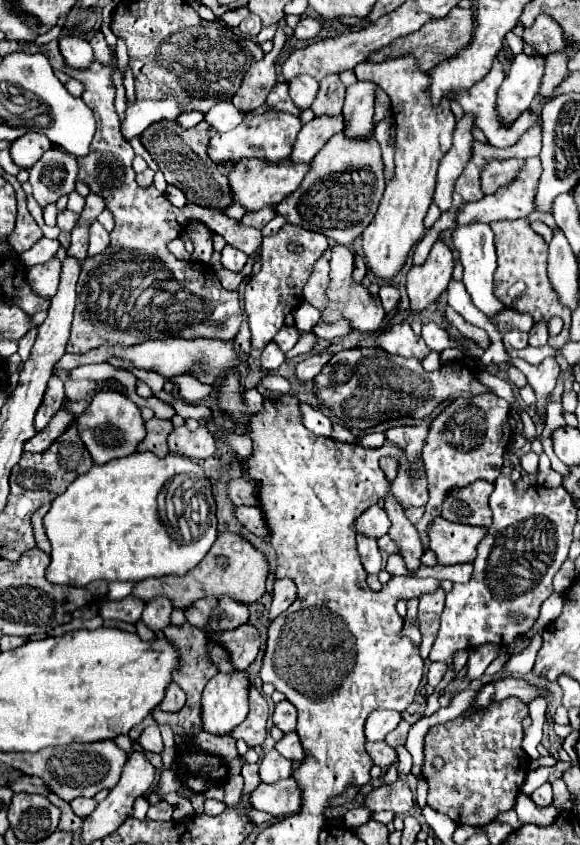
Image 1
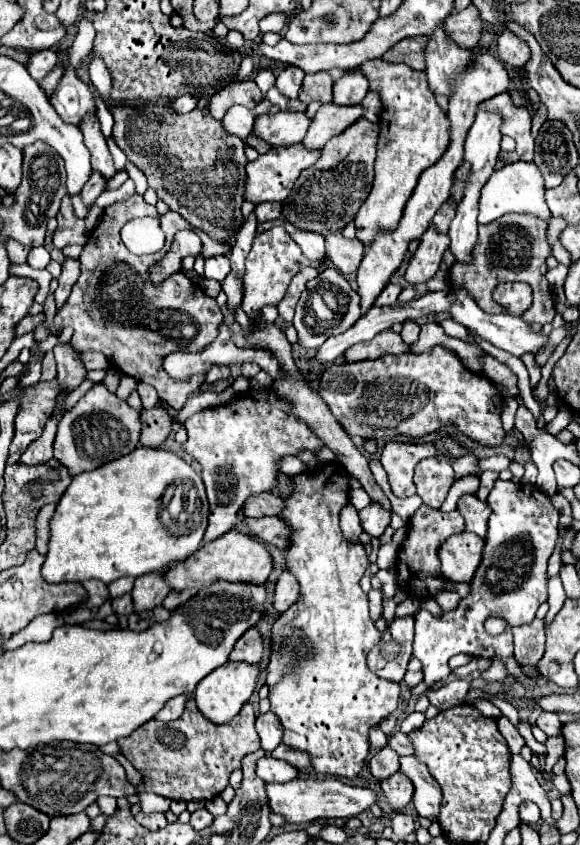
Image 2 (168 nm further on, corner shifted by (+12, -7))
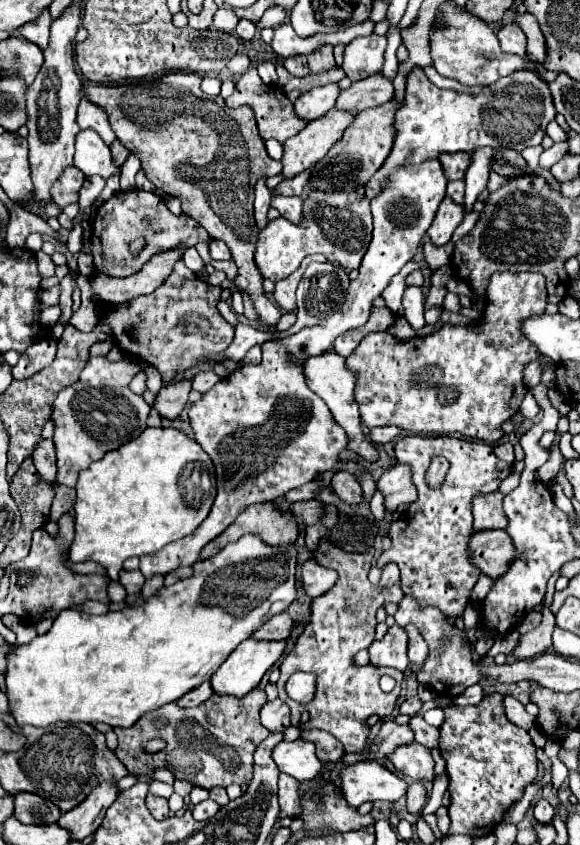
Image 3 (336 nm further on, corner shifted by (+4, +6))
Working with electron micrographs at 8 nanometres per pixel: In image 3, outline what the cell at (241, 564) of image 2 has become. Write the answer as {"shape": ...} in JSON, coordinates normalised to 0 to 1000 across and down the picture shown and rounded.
{"shape":[[[466,594],[431,599],[400,618],[400,622],[393,622],[393,627],[386,627],[386,632],[372,634],[348,649],[345,663],[372,658],[383,646],[414,639],[421,632],[441,632],[462,646],[503,646],[514,634],[514,622],[507,615],[490,613]]]}

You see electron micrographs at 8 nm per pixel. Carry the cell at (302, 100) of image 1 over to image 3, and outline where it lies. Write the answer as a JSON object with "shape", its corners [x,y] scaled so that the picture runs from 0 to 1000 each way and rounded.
{"shape":[[[493,69],[490,80],[507,90],[531,90],[531,76],[528,69]]]}

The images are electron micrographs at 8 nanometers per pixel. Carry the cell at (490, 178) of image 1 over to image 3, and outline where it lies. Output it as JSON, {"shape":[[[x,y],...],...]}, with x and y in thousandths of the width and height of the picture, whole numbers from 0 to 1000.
{"shape":[[[807,180],[759,182],[759,192],[766,192],[766,204],[772,206],[772,213],[797,213],[800,201],[807,199],[807,187]]]}

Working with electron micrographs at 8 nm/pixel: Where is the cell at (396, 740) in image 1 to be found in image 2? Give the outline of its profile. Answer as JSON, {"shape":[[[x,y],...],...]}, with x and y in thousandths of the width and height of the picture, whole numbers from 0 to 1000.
{"shape":[[[683,865],[683,867],[672,872],[669,882],[672,882],[686,893],[710,893],[710,877],[707,877],[703,870],[697,870],[693,865]]]}

